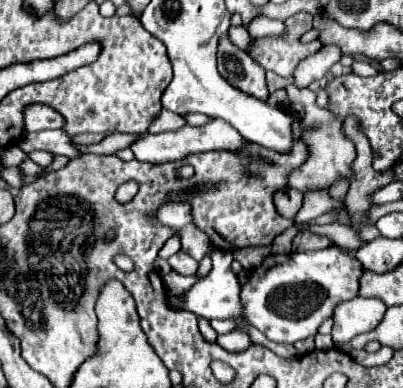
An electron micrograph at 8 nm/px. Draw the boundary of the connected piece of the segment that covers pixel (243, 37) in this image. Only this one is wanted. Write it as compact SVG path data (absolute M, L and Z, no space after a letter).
M238 25L237 27L231 26L230 29L228 29L228 37L230 37L230 41L232 41L236 47L240 47L240 49L244 49L246 43L250 43L250 41L248 41L250 35L248 35L248 31L246 31L242 25Z

